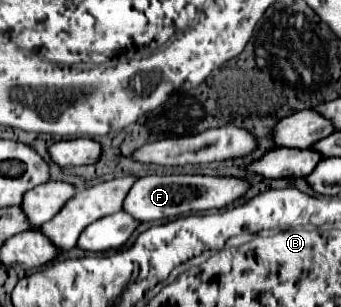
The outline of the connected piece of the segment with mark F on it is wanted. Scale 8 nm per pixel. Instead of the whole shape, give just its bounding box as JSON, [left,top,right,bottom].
[125,175,251,221]

